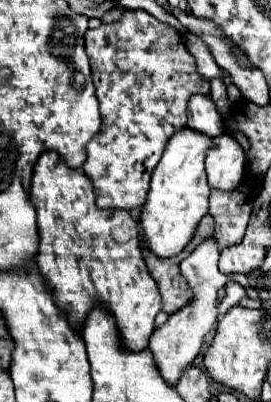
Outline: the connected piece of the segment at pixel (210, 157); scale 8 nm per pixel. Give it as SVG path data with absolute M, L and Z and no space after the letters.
M227 133L215 137L205 155L205 169L211 189L233 191L243 179L241 145Z

